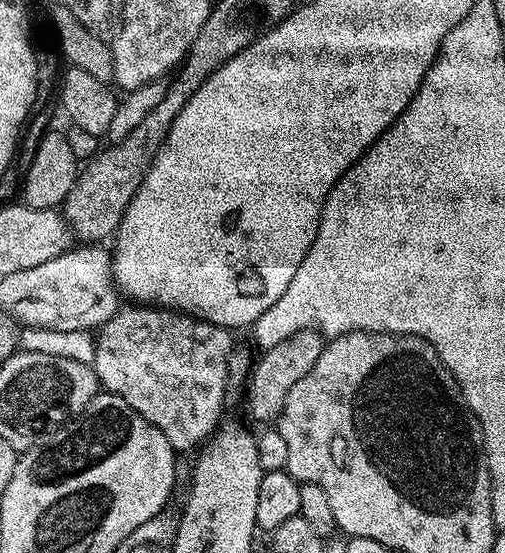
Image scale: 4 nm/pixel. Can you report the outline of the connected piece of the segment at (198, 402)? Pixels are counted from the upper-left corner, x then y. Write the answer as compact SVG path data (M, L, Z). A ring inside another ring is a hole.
M141 304L127 307L127 310L126 307L119 309L97 331L92 363L94 375L103 391L120 396L129 406L136 408L148 424L160 428L175 452L193 451L201 447L223 421L222 401L226 398L231 331L177 310L147 308Z

